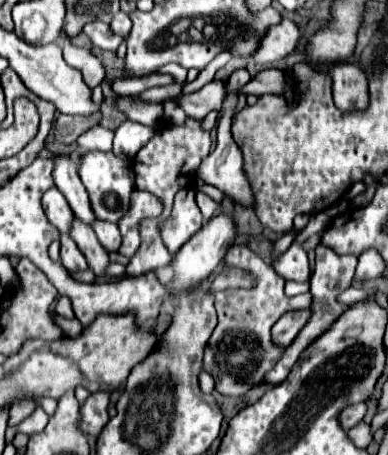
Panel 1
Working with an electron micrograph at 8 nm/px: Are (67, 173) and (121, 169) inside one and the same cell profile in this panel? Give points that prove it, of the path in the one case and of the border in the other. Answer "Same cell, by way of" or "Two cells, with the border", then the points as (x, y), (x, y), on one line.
Two cells, with the border (78, 161), (78, 174), (87, 190), (89, 203), (96, 218)

